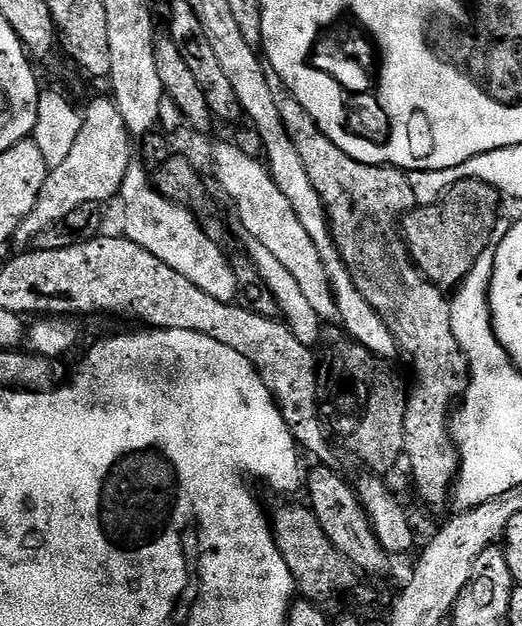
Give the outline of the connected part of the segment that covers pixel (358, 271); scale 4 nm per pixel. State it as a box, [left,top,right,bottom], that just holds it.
[265,65,469,507]

